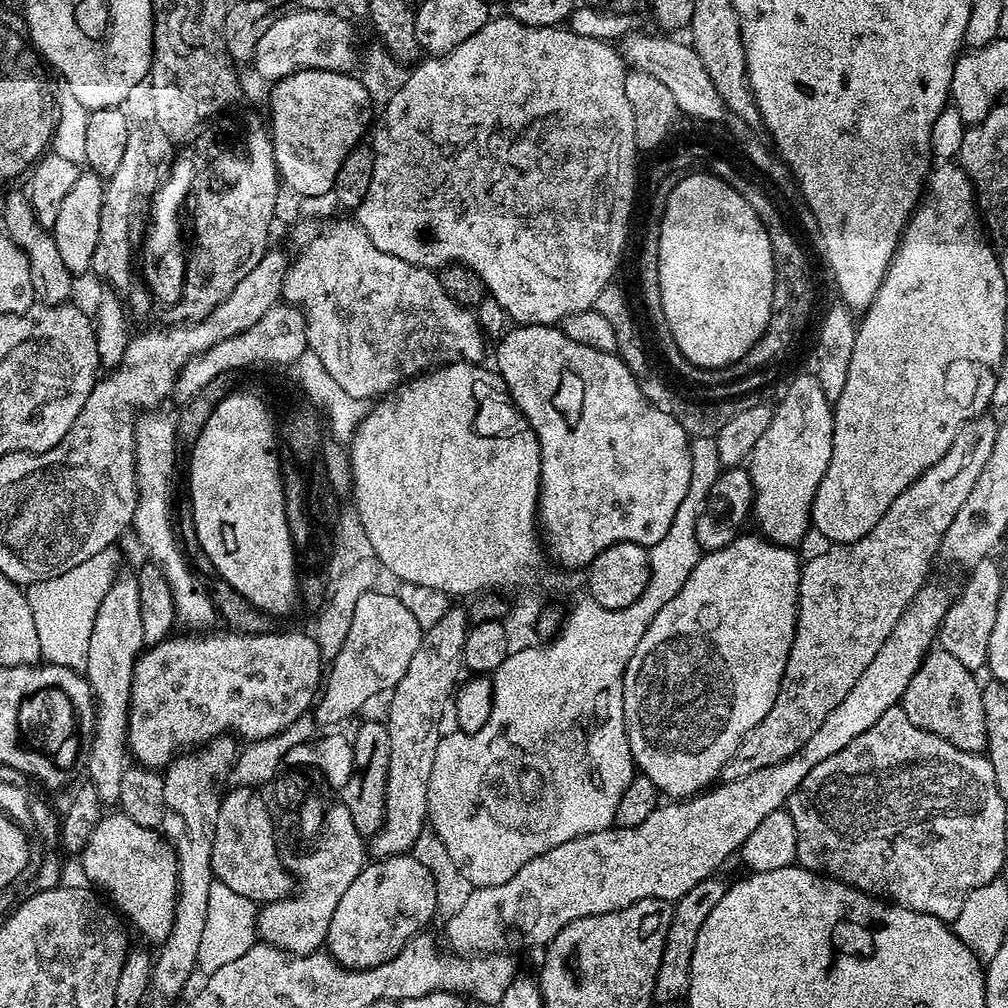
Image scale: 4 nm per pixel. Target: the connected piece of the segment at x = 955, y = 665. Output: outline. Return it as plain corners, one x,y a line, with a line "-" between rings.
934,648
920,664
906,688
900,707
912,725
950,742
968,753
981,753
988,744
985,707
982,706
983,687
971,669
944,649

